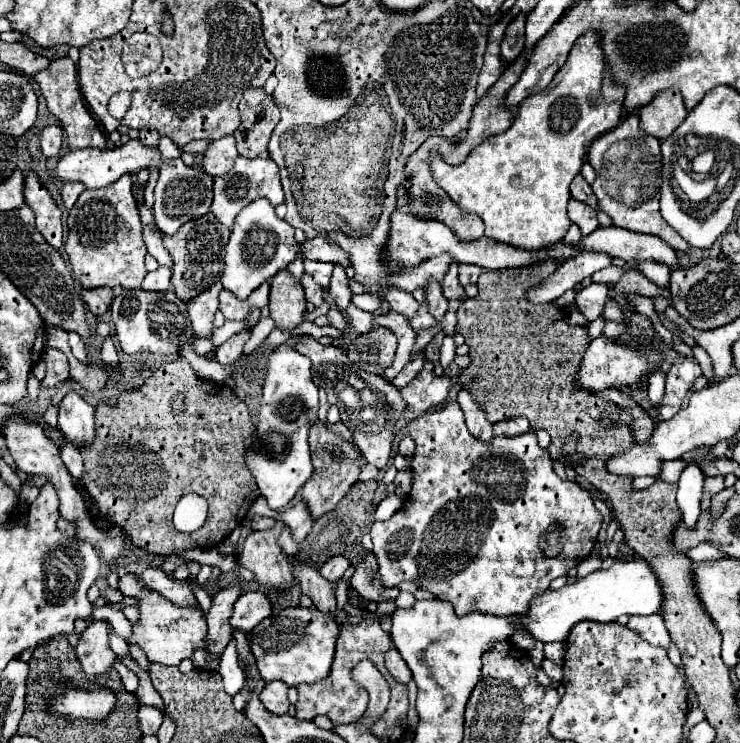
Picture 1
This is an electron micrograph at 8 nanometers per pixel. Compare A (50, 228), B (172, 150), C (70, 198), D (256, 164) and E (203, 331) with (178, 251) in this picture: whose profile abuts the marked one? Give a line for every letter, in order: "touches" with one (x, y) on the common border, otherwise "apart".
A: apart
B: apart
C: apart
D: touches (219, 221)
E: touches (203, 291)

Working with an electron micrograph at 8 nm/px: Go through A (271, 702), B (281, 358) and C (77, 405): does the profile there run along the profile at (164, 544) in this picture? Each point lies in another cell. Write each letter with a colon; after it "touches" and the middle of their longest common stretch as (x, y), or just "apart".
A: apart
B: touches (247, 463)
C: touches (94, 430)

